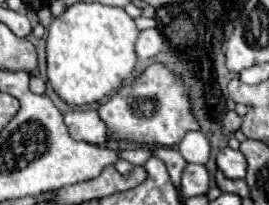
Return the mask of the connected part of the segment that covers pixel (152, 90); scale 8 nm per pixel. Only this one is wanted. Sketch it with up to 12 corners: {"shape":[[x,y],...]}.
{"shape":[[150,64],[98,106],[108,140],[174,146],[200,130],[188,86]]}

